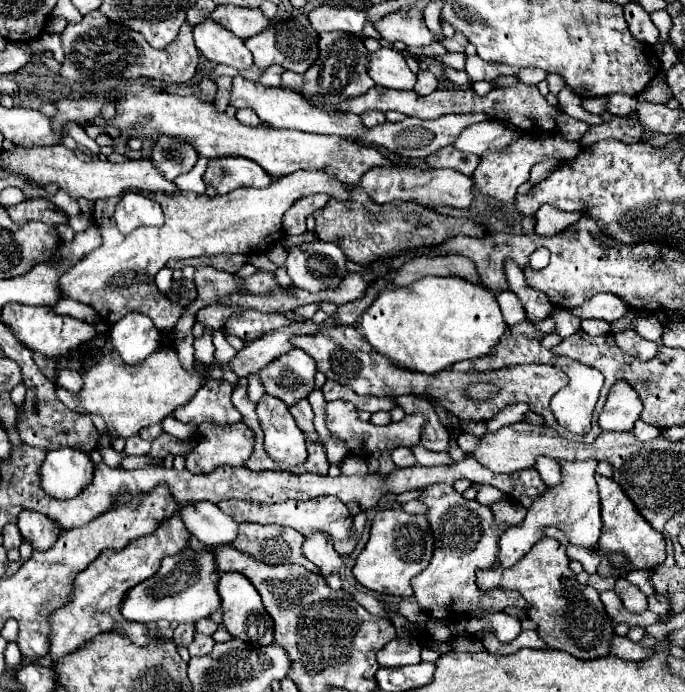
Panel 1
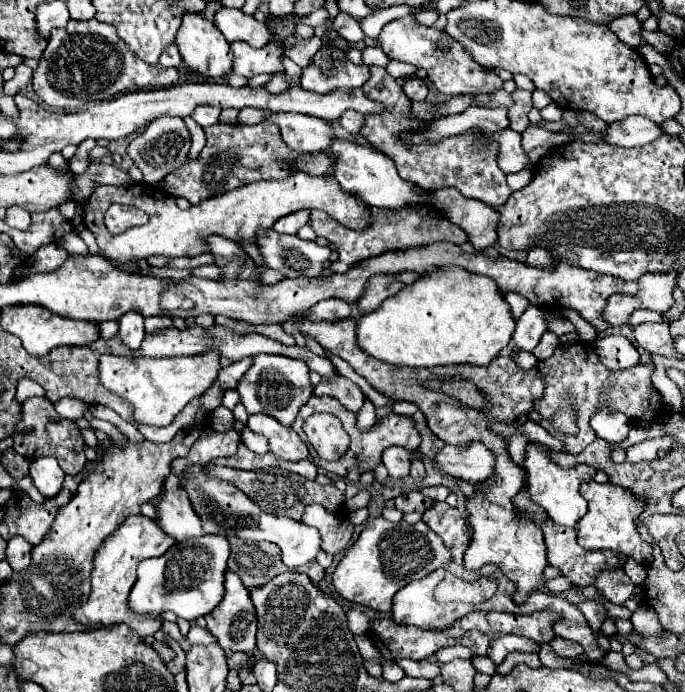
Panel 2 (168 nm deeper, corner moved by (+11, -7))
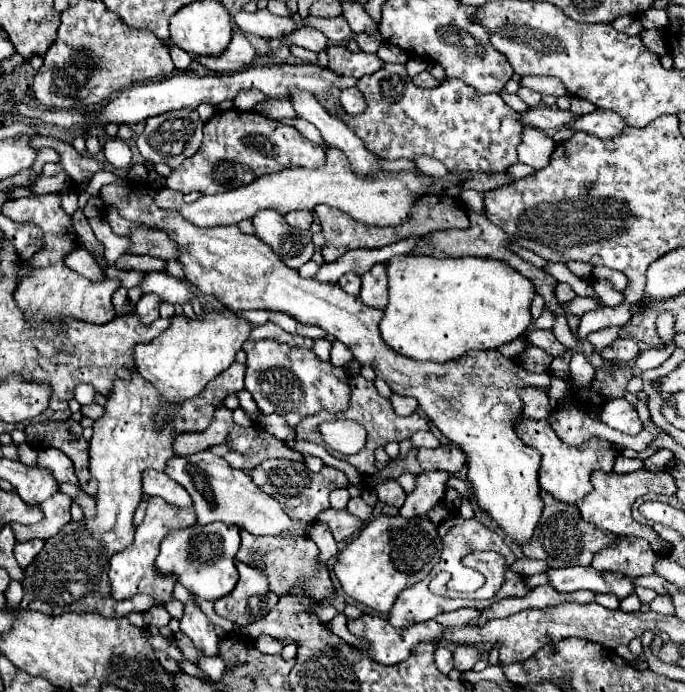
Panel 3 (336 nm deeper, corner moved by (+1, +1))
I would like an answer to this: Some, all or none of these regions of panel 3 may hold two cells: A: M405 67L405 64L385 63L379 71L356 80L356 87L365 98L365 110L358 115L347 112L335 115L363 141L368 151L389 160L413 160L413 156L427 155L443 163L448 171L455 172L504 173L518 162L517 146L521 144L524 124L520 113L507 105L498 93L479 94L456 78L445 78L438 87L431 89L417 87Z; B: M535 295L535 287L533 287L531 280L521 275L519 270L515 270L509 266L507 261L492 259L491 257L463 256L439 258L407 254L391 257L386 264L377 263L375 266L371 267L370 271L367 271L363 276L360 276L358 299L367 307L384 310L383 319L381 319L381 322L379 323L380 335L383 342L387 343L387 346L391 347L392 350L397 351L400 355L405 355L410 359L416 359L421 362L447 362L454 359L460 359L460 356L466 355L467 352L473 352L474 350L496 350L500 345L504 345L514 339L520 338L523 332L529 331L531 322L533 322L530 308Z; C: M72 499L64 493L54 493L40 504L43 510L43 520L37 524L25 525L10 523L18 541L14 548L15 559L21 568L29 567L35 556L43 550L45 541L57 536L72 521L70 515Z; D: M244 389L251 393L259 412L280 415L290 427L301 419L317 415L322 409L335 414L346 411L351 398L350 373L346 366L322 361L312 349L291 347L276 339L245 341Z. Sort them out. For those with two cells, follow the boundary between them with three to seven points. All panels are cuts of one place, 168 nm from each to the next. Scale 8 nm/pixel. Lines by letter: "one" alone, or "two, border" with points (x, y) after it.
A: one
B: two, border (385, 264), (387, 303), (383, 307), (384, 309)
C: two, border (18, 542), (30, 538), (39, 538), (44, 542)
D: one

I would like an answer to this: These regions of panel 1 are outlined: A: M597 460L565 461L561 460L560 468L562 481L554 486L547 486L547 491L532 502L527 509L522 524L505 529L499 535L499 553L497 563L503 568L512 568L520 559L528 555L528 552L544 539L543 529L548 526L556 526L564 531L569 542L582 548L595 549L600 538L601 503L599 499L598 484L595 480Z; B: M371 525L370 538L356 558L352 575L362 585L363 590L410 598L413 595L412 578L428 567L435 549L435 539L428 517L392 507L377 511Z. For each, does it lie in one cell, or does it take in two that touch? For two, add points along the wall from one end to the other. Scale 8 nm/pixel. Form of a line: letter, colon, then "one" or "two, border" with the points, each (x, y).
A: one
B: one

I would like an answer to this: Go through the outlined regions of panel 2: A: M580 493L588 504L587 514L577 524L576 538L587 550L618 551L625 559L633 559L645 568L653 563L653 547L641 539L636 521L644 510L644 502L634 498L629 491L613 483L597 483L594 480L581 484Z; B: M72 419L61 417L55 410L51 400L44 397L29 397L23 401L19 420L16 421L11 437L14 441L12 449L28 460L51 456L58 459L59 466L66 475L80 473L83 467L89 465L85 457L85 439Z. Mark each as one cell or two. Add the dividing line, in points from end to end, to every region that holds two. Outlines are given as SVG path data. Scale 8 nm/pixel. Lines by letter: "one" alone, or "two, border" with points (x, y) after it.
A: one
B: one

